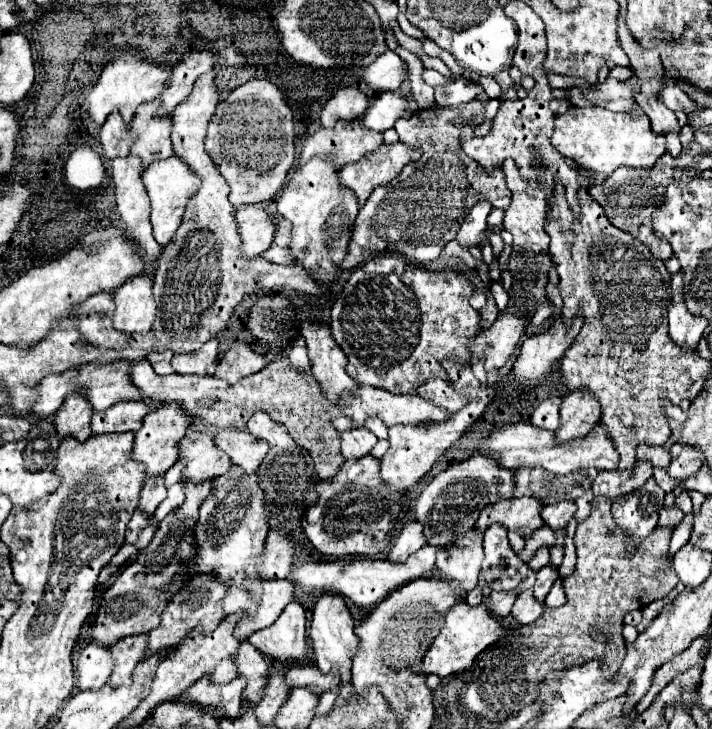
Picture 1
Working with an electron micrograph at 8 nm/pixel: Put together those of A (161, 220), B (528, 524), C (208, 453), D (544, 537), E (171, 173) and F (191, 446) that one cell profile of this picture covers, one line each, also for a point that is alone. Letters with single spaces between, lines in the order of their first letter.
A E
B
C F
D

